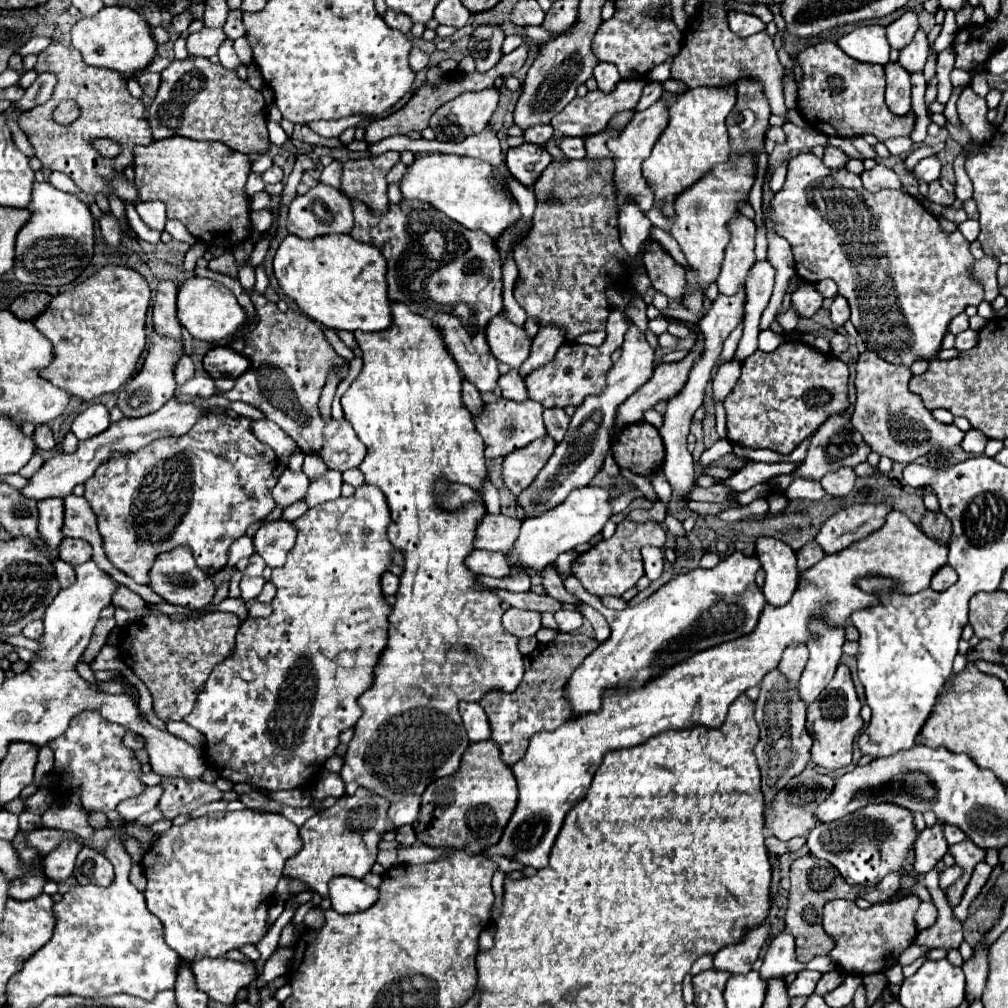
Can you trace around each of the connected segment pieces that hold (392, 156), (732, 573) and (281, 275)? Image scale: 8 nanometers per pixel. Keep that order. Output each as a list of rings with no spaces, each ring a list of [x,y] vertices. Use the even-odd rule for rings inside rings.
[[[387,151],[375,157],[363,157],[343,163],[341,191],[349,199],[359,199],[367,205],[371,215],[381,217],[387,213],[387,181],[385,175],[399,161],[397,151]]]
[[[733,551],[731,555],[721,559],[721,563],[717,567],[713,567],[713,569],[693,569],[693,571],[689,571],[685,575],[677,575],[675,579],[665,583],[659,591],[655,591],[651,597],[647,597],[643,603],[639,603],[637,607],[627,607],[623,611],[613,611],[613,609],[603,607],[599,597],[595,597],[595,595],[591,597],[583,589],[579,579],[569,575],[563,581],[565,589],[571,595],[575,595],[575,597],[583,599],[585,603],[589,603],[591,607],[597,607],[597,611],[607,619],[607,623],[611,627],[611,637],[607,641],[603,641],[591,655],[585,657],[585,661],[573,671],[571,679],[565,685],[563,697],[567,699],[567,703],[571,707],[569,721],[577,719],[583,713],[601,711],[603,693],[607,689],[623,691],[623,693],[633,691],[633,689],[639,691],[649,681],[653,681],[657,675],[665,673],[669,667],[675,667],[677,663],[689,659],[689,657],[693,657],[695,653],[699,653],[703,649],[709,649],[709,647],[715,647],[719,643],[743,637],[749,631],[753,631],[753,627],[757,625],[759,613],[761,613],[763,605],[765,605],[763,593],[757,587],[757,583],[753,581],[755,573],[759,569],[761,569],[761,561],[757,559],[757,553],[755,555],[745,555],[741,551]]]
[[[339,233],[315,239],[287,235],[273,259],[273,273],[283,295],[295,301],[307,317],[331,329],[345,331],[381,331],[389,327],[391,313],[385,267],[385,259],[375,247]]]

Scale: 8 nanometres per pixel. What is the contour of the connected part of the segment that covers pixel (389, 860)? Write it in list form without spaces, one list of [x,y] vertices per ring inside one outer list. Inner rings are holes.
[[[379,851],[376,861],[381,863],[385,869],[391,869],[393,865],[397,865],[397,851]]]

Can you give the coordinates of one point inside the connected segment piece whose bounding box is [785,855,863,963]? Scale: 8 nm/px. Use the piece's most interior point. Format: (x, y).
(814, 882)

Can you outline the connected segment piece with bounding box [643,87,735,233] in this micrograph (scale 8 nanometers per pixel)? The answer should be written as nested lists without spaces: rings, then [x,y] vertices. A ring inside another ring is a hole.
[[[709,87],[689,89],[671,105],[669,125],[655,143],[651,155],[643,161],[643,177],[655,195],[653,209],[647,211],[653,227],[669,233],[675,223],[675,199],[687,191],[687,187],[693,187],[699,179],[703,179],[717,163],[725,163],[729,159],[727,155],[731,147],[725,117],[733,105],[735,91],[711,91]]]

